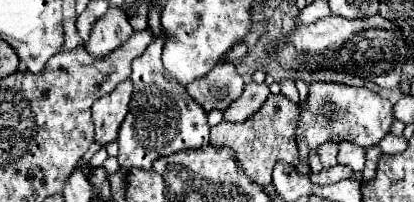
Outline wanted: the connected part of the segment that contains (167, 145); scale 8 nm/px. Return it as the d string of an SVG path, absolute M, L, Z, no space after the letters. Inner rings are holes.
M152 41L148 49L132 63L132 83L134 93L130 101L130 111L120 125L118 133L118 161L122 167L138 167L150 169L152 163L160 157L186 151L186 149L202 149L208 147L210 125L204 109L186 93L186 89L166 73L162 67L162 45L164 41Z

